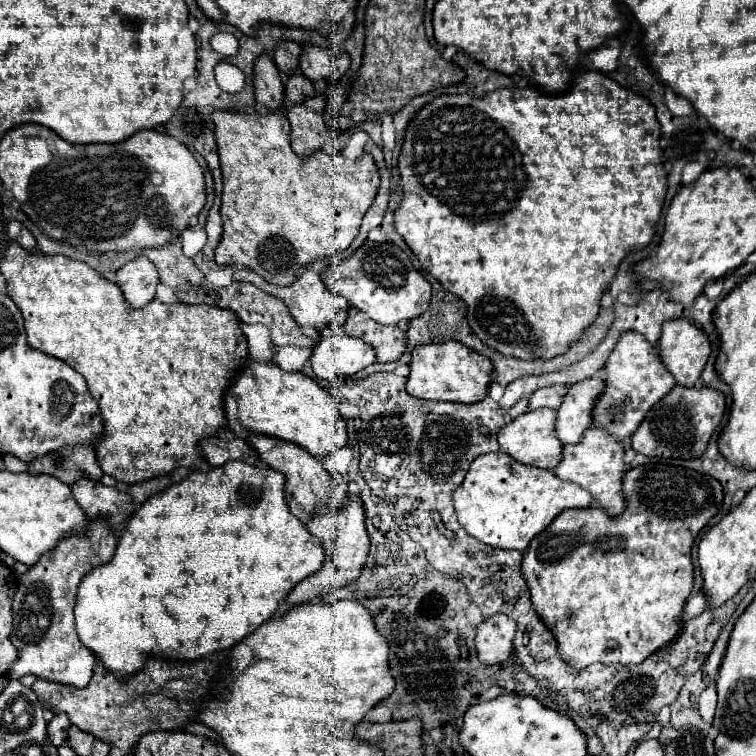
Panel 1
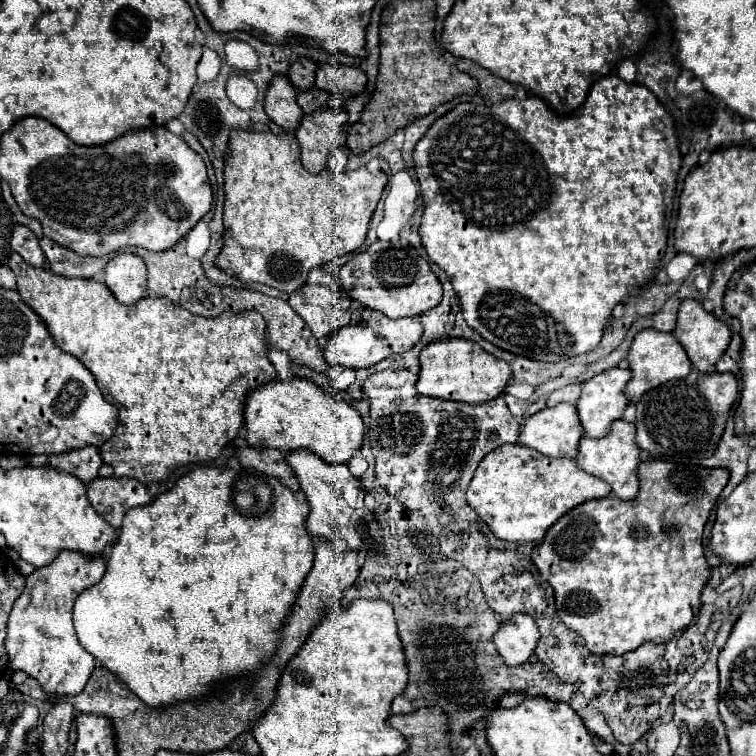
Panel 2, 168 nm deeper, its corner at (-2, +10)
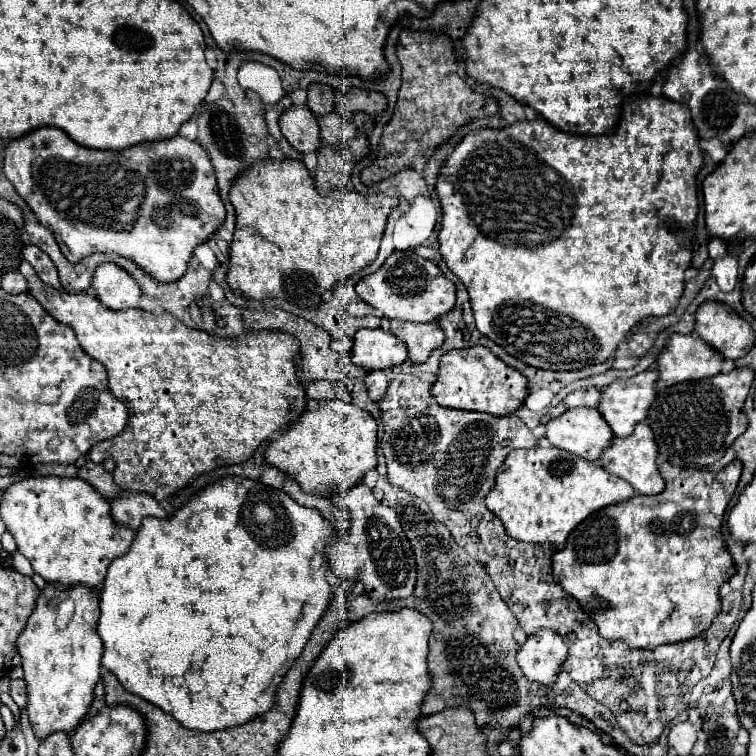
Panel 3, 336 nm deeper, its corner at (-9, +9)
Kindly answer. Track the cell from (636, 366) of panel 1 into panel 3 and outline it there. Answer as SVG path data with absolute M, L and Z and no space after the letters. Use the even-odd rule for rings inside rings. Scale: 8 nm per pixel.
M674 333L664 353L658 355L658 389L684 381L714 377L722 371L724 357L696 333Z

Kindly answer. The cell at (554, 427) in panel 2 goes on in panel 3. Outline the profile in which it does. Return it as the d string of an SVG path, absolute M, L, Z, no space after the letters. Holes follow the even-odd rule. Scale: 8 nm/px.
M576 407L546 425L546 439L558 449L566 449L588 461L598 461L612 445L614 433L598 409Z

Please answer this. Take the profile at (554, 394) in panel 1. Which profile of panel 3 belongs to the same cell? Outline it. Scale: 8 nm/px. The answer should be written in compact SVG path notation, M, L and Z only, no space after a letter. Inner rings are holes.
M598 387L578 389L578 391L572 391L564 399L564 405L566 405L566 409L574 409L574 407L598 407L600 393L602 393L602 389L598 389Z

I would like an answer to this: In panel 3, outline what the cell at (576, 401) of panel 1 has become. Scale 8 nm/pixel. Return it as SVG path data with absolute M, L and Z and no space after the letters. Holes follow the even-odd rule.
M646 369L632 379L614 381L602 391L598 411L610 425L616 437L626 437L646 419L650 405L656 399L656 369Z

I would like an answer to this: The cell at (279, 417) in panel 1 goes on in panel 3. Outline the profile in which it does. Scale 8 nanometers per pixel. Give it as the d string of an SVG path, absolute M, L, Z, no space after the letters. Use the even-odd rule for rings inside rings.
M320 401L318 411L306 409L280 439L270 443L266 461L294 479L306 493L334 499L336 493L348 493L378 465L376 421L360 407L342 401Z

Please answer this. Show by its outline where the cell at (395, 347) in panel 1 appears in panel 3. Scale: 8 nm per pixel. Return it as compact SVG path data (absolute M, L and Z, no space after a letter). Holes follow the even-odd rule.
M402 323L394 333L406 343L412 363L424 363L430 353L444 343L444 333L436 323Z

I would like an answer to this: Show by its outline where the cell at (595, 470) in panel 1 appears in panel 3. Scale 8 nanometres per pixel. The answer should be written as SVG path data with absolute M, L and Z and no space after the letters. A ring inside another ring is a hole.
M642 421L636 425L636 429L630 437L616 437L614 443L610 445L610 449L606 449L606 453L602 453L602 457L596 463L600 467L604 467L606 471L626 479L640 495L658 495L664 491L664 479L658 471L656 457L658 457L658 445L656 445L654 433L648 427L648 423Z

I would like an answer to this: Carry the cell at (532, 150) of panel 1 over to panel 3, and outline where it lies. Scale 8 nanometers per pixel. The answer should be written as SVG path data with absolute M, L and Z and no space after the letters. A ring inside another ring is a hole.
M636 95L630 97L622 107L622 119L616 131L608 135L570 135L552 127L544 119L518 121L506 129L480 129L468 133L462 143L452 151L450 159L442 167L438 177L438 197L442 203L442 227L440 227L440 253L454 275L464 281L476 327L488 339L498 343L506 353L520 359L522 363L536 369L550 371L576 371L594 363L608 361L618 343L646 317L664 317L672 313L682 297L686 285L686 269L692 265L694 223L698 215L698 191L696 175L704 167L704 153L700 149L690 111L686 105L670 101L666 97Z

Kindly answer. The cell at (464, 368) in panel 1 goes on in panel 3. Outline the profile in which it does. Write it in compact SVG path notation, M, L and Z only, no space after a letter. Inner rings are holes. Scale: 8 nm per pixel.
M476 345L470 349L454 349L454 353L446 353L446 357L442 357L438 381L430 393L442 407L504 417L514 413L528 397L528 379L516 369L508 367L490 349Z

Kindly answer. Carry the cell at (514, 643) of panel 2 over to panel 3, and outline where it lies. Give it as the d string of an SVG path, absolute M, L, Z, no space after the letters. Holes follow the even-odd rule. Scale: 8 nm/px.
M542 629L536 635L530 635L518 651L518 665L524 675L546 687L556 683L566 659L568 647L552 629Z

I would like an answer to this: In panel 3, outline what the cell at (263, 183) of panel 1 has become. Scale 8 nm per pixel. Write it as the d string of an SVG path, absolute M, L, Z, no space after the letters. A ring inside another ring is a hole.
M290 159L258 161L250 173L242 173L242 177L234 181L230 203L236 209L236 231L230 245L228 269L230 289L238 289L248 299L264 301L276 297L304 309L318 309L326 291L334 289L334 285L358 273L376 259L386 221L392 209L398 207L396 197L366 197L340 189L322 197L318 195L314 179L304 163Z

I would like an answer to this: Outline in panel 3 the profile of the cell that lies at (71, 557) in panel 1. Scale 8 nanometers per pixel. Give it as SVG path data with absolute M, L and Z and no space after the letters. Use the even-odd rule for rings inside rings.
M48 583L36 601L34 615L30 615L26 629L16 641L28 689L26 713L40 741L56 731L70 735L94 701L92 693L100 679L102 655L102 641L96 631L100 619L98 599L98 593L88 587Z

